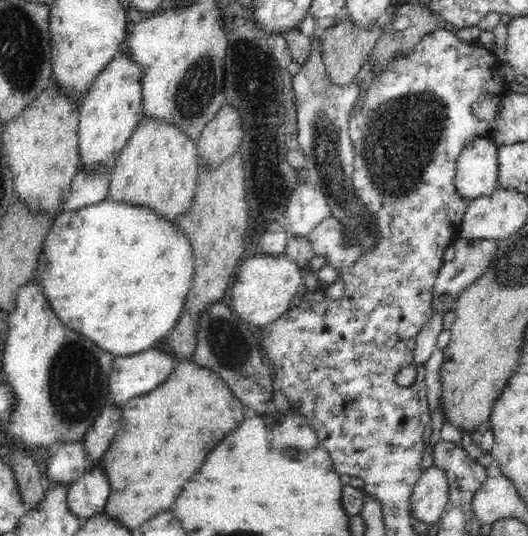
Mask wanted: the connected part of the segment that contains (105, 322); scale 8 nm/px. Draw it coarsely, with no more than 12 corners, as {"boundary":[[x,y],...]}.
{"boundary":[[150,208],[62,211],[35,279],[112,354],[162,344],[193,276]]}

